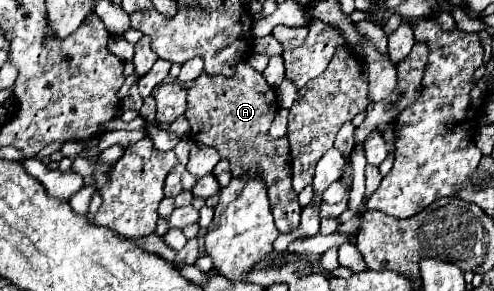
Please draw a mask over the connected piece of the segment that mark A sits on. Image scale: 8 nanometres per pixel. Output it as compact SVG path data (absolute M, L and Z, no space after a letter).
M245 57L239 59L239 63L235 65L233 77L209 75L203 71L193 83L195 85L187 89L187 111L185 111L185 117L191 125L189 137L195 143L203 143L217 149L221 159L227 159L231 163L233 175L253 171L259 165L267 185L271 213L275 217L277 229L281 233L293 231L299 225L301 205L297 201L297 193L291 187L289 143L285 137L271 139L267 133L273 115L279 109L275 89L267 85L263 75L257 73Z

